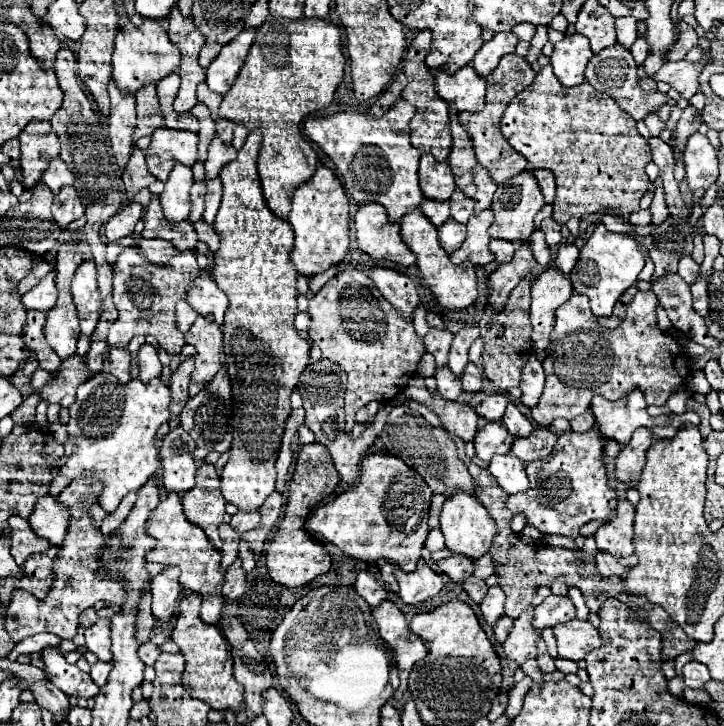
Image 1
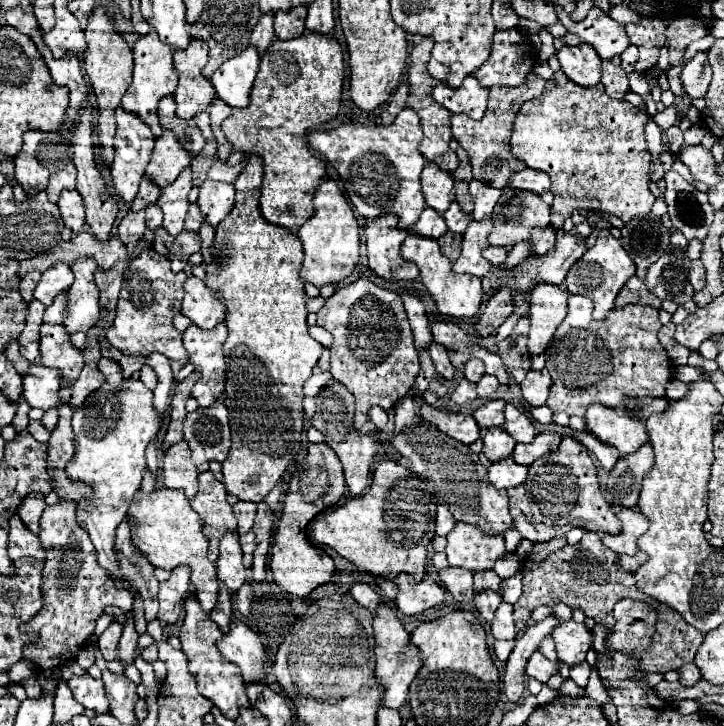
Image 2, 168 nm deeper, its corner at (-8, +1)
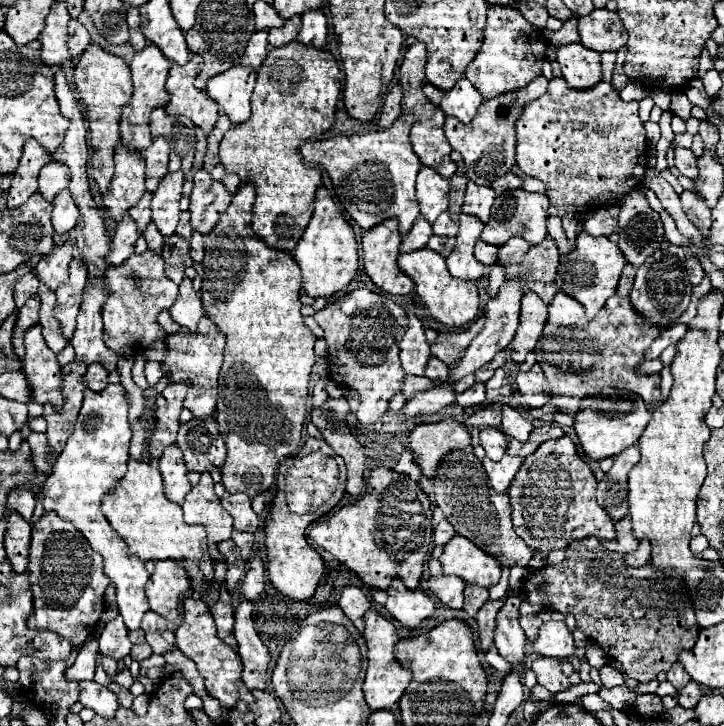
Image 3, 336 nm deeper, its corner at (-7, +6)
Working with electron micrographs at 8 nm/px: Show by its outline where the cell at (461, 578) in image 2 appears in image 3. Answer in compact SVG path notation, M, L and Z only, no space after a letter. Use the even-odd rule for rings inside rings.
M435 576L427 580L427 590L449 608L461 608L463 606L463 580L457 580L455 576Z

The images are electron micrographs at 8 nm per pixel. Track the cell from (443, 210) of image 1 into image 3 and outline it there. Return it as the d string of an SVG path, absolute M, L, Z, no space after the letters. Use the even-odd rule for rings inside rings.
M421 216L415 220L411 232L407 236L403 236L401 240L401 252L415 252L415 250L421 250L425 248L427 240L431 238L433 230L431 230L431 224L427 224L427 220L423 220Z

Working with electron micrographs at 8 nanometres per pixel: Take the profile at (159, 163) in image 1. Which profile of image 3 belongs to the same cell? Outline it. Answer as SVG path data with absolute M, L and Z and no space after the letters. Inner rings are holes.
M153 140L153 144L141 152L141 158L147 164L147 190L155 192L159 186L159 180L167 174L167 162L169 162L169 144L167 140Z

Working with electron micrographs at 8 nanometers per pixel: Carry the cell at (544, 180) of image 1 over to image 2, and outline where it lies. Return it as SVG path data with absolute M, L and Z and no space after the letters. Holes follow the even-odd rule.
M524 169L516 173L516 177L512 177L512 187L534 191L534 193L544 193L544 191L550 191L550 177L548 173L542 173L538 169Z

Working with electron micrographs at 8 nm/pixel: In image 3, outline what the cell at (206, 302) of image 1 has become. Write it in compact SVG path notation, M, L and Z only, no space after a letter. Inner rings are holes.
M183 278L183 282L179 284L179 294L175 304L169 308L169 314L173 322L187 328L189 332L195 332L197 322L203 316L203 304L199 294L193 290L189 278Z

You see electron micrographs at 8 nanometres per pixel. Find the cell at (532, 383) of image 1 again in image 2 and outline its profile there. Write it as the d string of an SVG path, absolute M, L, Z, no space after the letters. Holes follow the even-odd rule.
M540 369L540 371L530 371L526 375L526 379L520 383L522 387L522 395L524 399L530 403L530 405L544 405L548 395L550 395L550 375L546 369Z

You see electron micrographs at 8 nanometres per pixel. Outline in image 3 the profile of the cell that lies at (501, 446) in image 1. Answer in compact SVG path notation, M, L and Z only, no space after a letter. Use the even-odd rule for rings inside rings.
M485 428L481 430L481 446L493 462L499 462L507 452L507 438L497 428Z

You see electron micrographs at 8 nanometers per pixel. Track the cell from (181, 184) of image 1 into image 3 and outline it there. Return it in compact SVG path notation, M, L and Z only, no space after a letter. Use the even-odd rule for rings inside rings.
M183 172L167 174L151 200L151 220L163 236L173 236L175 226L179 222L179 200L181 200L181 186L183 186Z

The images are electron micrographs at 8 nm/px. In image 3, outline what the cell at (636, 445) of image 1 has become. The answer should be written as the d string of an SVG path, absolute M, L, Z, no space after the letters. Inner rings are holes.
M625 448L619 456L615 456L613 468L605 474L605 478L597 486L597 504L611 516L611 520L619 520L629 514L627 502L627 474L639 462L639 448Z

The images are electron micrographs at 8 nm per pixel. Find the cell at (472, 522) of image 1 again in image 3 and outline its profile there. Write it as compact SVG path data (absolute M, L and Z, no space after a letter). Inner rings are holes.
M455 536L445 544L445 552L439 558L443 574L459 576L465 584L489 588L499 582L501 568L485 552L479 552L475 544L463 536Z

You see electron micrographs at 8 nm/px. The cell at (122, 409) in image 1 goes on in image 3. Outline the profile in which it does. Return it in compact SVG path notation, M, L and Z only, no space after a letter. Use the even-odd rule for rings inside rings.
M109 384L103 392L85 390L75 430L43 484L43 508L45 514L55 512L59 518L69 520L87 538L91 548L103 556L105 574L117 588L117 610L123 616L127 630L137 630L141 628L143 614L149 612L149 602L143 592L149 572L135 554L129 554L127 544L117 536L101 512L101 498L115 486L115 480L123 478L123 472L127 470L129 440L133 436L127 422L127 410L129 404L121 384Z

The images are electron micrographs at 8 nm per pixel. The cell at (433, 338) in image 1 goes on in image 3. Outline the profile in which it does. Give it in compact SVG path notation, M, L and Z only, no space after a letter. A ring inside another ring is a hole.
M431 358L429 364L427 364L427 370L425 370L425 376L427 376L429 380L447 380L449 368L447 368L447 364L443 364L441 360Z

